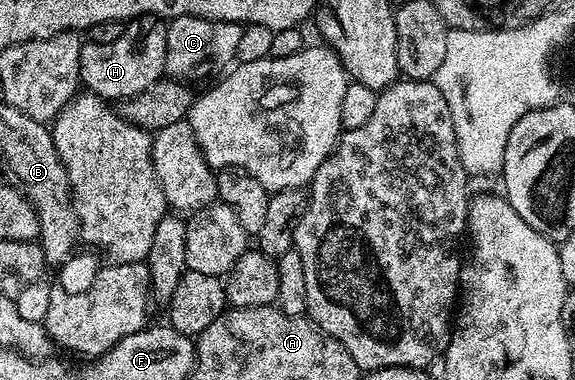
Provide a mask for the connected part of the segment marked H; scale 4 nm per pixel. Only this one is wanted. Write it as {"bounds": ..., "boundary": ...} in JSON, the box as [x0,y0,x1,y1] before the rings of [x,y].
{"bounds":[81,18,168,102],"boundary":[[[137,18],[125,27],[123,34],[114,42],[81,43],[81,85],[91,95],[99,96],[105,102],[129,100],[134,94],[142,94],[165,75],[167,33],[168,29],[163,19]]]}

